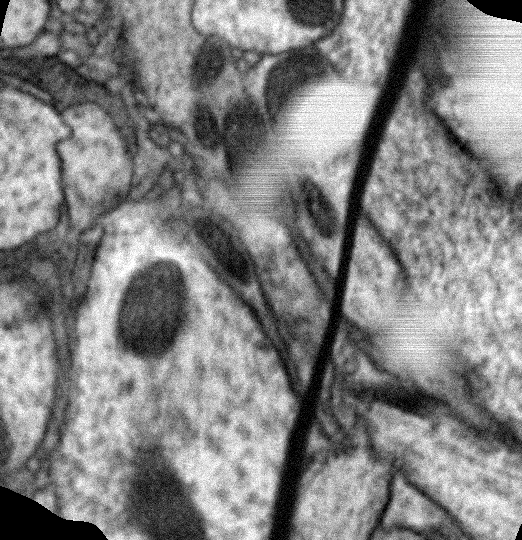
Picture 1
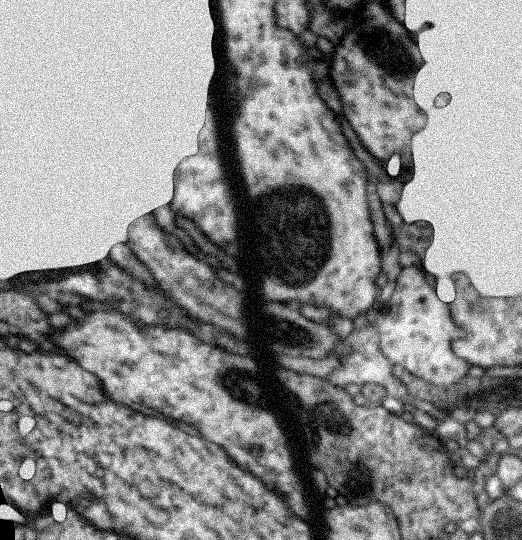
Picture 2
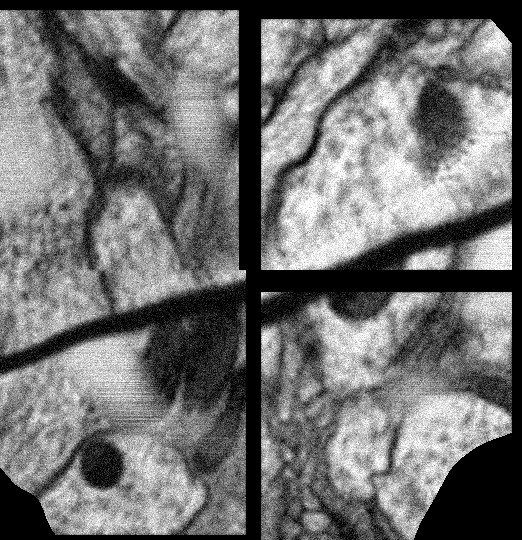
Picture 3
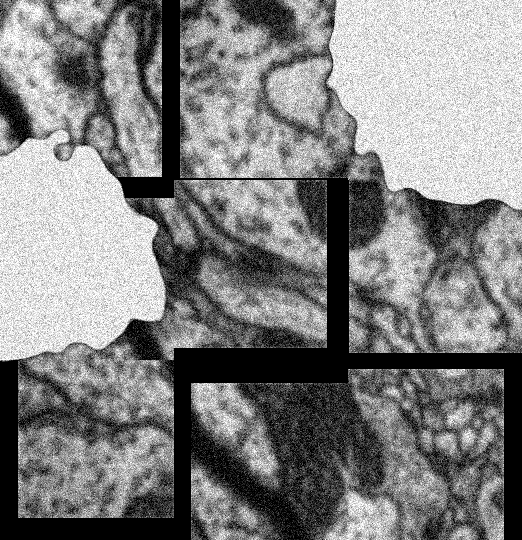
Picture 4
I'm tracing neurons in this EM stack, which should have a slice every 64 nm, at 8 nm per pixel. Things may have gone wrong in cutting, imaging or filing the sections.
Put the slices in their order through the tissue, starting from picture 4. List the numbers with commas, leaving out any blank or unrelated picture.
4, 3, 1, 2

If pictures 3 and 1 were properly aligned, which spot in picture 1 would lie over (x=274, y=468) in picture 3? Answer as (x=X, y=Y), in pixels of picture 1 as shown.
(x=162, y=99)

